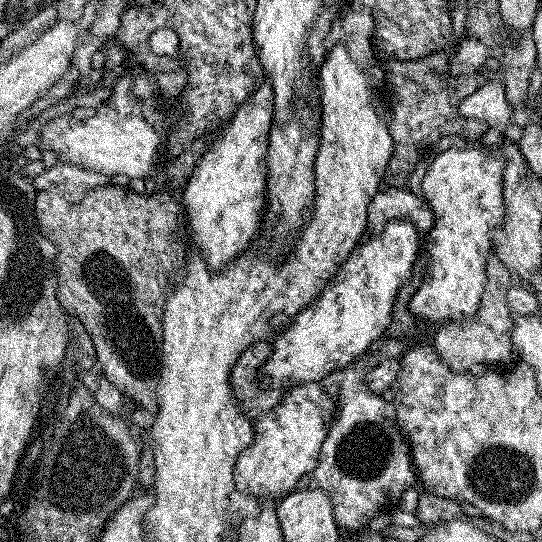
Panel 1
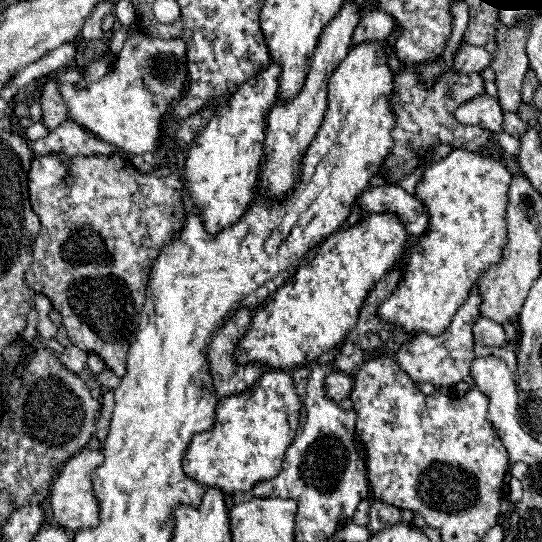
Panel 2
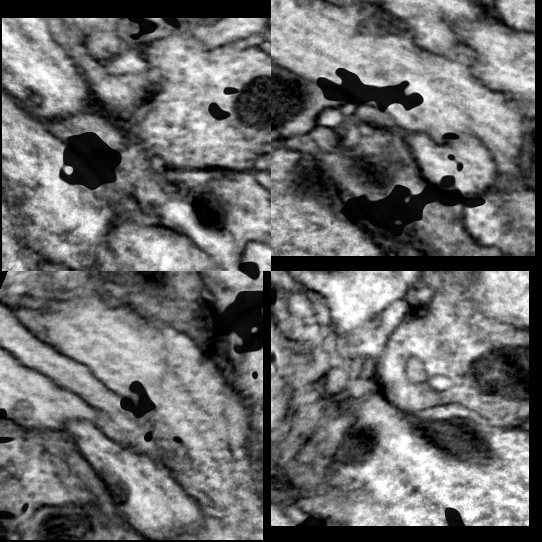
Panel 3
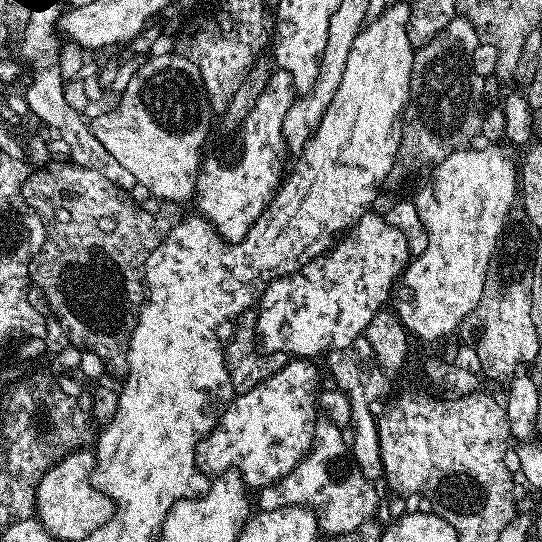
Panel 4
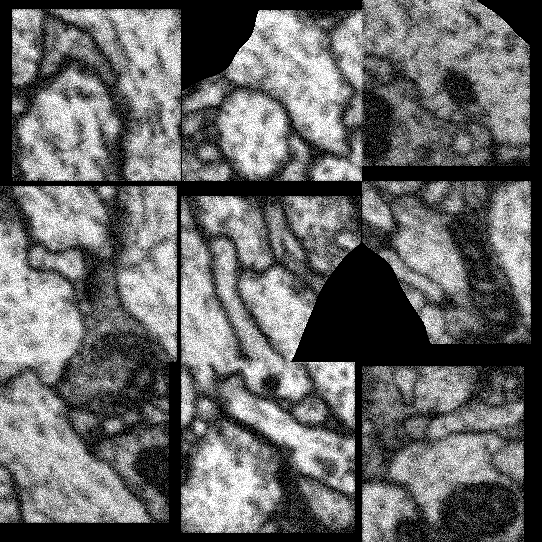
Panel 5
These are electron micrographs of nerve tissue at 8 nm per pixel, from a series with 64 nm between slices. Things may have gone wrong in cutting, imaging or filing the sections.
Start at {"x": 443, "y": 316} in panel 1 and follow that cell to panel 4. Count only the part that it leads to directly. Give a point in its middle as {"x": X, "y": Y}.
{"x": 469, "y": 197}

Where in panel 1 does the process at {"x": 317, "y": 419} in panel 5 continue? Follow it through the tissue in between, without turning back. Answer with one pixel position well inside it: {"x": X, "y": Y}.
{"x": 385, "y": 376}

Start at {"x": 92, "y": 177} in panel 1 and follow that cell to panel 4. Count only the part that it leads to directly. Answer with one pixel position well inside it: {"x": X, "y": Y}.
{"x": 45, "y": 100}

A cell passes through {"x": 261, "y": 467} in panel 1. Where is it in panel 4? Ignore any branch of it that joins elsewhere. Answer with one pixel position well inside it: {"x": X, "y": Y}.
{"x": 268, "y": 430}

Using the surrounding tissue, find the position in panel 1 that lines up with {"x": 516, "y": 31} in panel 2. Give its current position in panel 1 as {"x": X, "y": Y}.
{"x": 522, "y": 20}

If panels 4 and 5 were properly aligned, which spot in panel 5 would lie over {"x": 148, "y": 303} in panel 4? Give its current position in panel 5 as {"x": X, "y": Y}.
{"x": 142, "y": 515}

